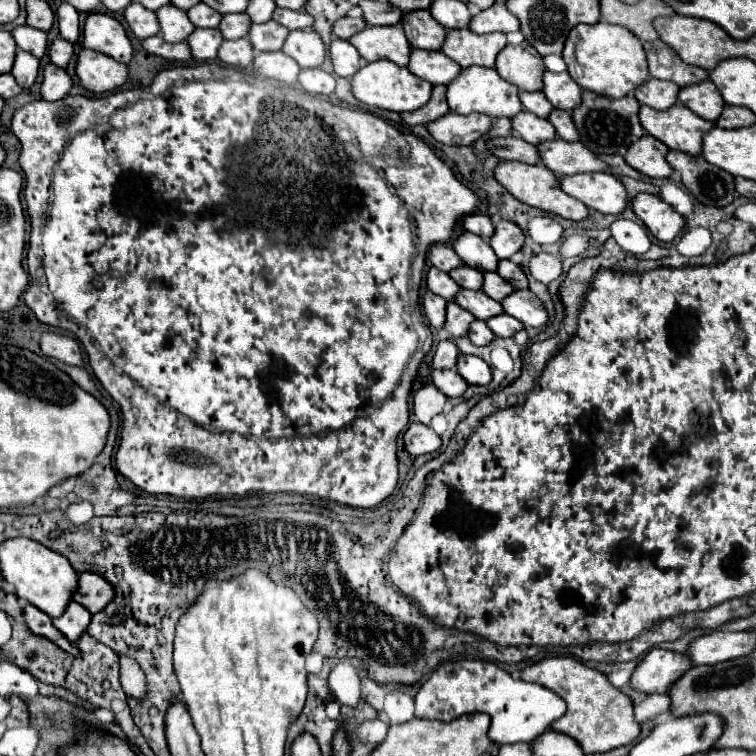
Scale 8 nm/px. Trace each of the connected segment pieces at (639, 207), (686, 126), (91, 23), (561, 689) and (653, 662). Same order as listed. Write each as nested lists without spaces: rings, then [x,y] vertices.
[[[638,194],[632,198],[632,210],[662,242],[672,242],[686,228],[686,218],[656,194]]]
[[[680,102],[662,112],[642,106],[640,122],[648,134],[662,140],[670,150],[682,150],[692,156],[702,154],[704,134],[714,126],[712,120],[700,118]]]
[[[92,12],[84,22],[84,48],[104,52],[120,62],[130,62],[134,48],[126,28],[106,12]]]
[[[564,656],[544,658],[524,668],[520,672],[520,678],[526,682],[536,682],[540,686],[546,686],[566,702],[568,706],[566,714],[560,716],[550,728],[554,732],[574,738],[584,750],[584,754],[608,752],[612,748],[626,746],[634,742],[640,734],[640,726],[636,724],[632,714],[632,700],[626,694],[622,694],[618,688],[614,688],[602,672],[584,666],[580,660],[564,658]]]
[[[652,648],[632,672],[630,686],[644,694],[666,694],[668,686],[676,682],[688,668],[690,668],[688,656]]]

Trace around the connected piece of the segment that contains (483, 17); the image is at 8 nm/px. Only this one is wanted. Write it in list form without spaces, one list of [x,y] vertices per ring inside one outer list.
[[[504,2],[492,4],[488,10],[478,12],[470,26],[476,34],[490,34],[490,32],[516,32],[520,30],[520,20],[506,8]]]

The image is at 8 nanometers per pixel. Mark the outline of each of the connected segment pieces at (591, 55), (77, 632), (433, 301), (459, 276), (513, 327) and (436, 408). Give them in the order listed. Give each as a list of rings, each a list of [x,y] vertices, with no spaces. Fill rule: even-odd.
[[[598,22],[594,26],[578,24],[576,28],[572,28],[564,44],[562,58],[568,64],[570,76],[582,88],[608,96],[608,98],[622,98],[634,92],[650,76],[648,60],[644,56],[644,46],[640,38],[632,36],[628,28],[620,28],[608,22]]]
[[[70,602],[66,612],[60,616],[60,618],[54,618],[54,626],[72,642],[76,644],[78,638],[82,636],[82,632],[88,630],[92,622],[92,614],[80,606],[78,602]]]
[[[426,292],[422,304],[424,304],[424,312],[426,312],[430,326],[434,326],[436,330],[442,330],[446,322],[446,300],[432,292]]]
[[[460,266],[460,268],[454,268],[450,272],[450,276],[462,286],[462,288],[470,288],[470,290],[482,290],[482,284],[484,284],[484,276],[480,270],[472,268],[472,266]]]
[[[500,314],[500,316],[494,316],[490,320],[486,320],[486,324],[490,326],[490,330],[500,336],[500,338],[512,338],[518,330],[524,330],[524,324],[508,314]]]
[[[426,384],[414,394],[414,416],[422,424],[430,424],[432,416],[444,410],[444,402],[446,396],[434,384]]]

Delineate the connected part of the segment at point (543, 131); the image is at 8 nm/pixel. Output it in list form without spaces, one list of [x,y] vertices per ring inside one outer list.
[[[522,110],[520,114],[516,114],[512,118],[512,128],[514,132],[524,138],[530,144],[542,144],[546,140],[556,138],[556,130],[552,128],[552,124],[536,114],[530,114],[528,110]]]

